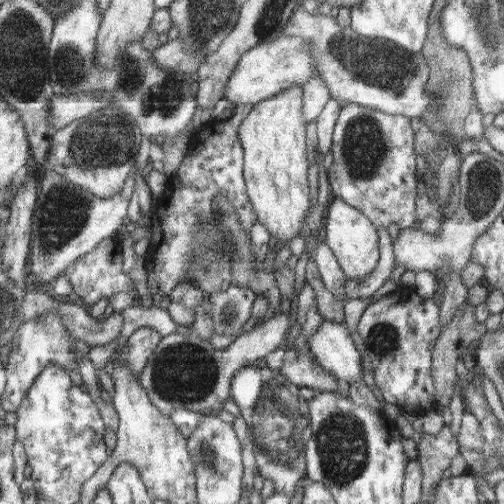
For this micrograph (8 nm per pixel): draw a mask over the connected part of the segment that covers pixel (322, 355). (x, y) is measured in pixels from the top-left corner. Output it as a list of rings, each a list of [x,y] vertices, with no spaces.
[[[323,320],[319,330],[307,342],[307,350],[315,354],[325,370],[335,372],[349,382],[361,378],[361,360],[365,358],[359,356],[345,322]]]

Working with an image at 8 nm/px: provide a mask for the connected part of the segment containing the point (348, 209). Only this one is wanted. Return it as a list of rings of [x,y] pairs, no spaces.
[[[335,196],[335,200],[329,204],[327,216],[325,216],[325,242],[335,250],[343,264],[343,272],[353,278],[365,278],[367,274],[373,274],[373,270],[379,264],[381,250],[379,250],[379,232],[377,226],[355,206],[351,206],[347,200]]]

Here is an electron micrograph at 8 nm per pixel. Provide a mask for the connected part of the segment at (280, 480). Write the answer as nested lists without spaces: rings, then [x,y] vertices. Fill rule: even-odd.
[[[253,364],[241,370],[233,382],[233,402],[241,408],[243,418],[255,432],[255,452],[261,474],[275,482],[275,490],[297,496],[303,478],[309,474],[309,440],[313,438],[311,400],[301,396],[301,386],[295,384],[283,370],[273,370],[263,364]]]

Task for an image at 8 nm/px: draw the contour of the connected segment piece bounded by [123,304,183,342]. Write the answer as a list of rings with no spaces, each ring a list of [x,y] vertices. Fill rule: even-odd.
[[[153,304],[151,308],[147,308],[147,306],[127,308],[125,310],[125,322],[127,322],[127,326],[123,330],[125,342],[129,342],[129,338],[135,332],[139,332],[141,328],[155,328],[159,334],[163,334],[163,338],[171,336],[171,334],[177,334],[179,328],[183,328],[173,320],[169,308],[165,310],[165,308],[157,306],[157,304]]]

